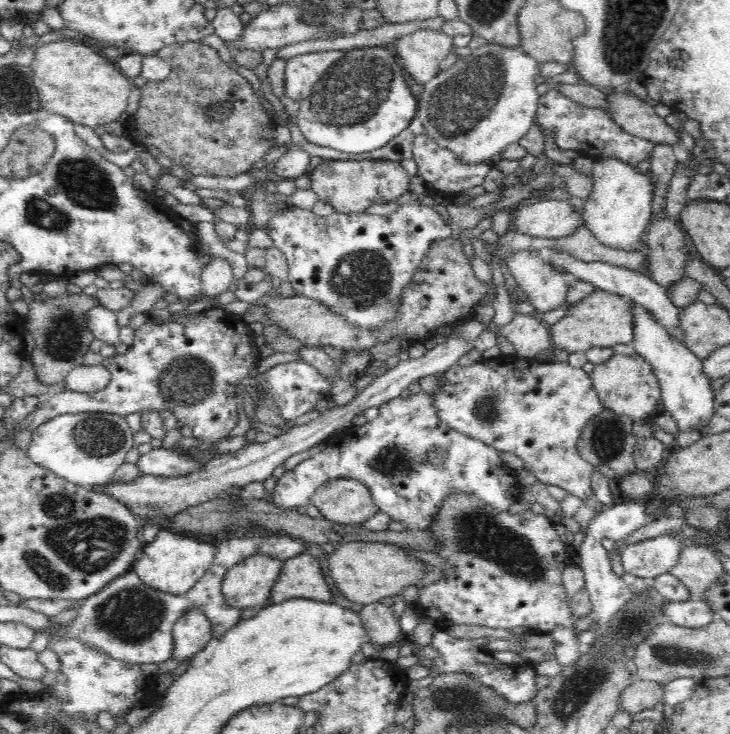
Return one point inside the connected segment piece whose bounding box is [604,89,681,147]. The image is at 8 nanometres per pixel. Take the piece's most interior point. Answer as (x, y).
(634, 116)

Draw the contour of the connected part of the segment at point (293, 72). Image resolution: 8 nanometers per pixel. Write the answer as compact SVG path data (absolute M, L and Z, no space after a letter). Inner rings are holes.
M326 50L298 54L286 60L284 78L286 97L300 102L308 98L326 70L344 56L343 50Z

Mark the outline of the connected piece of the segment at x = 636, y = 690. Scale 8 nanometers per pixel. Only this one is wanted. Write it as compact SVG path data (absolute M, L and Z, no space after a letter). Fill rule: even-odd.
M642 679L633 682L630 686L626 686L624 692L620 694L621 706L619 710L635 715L647 709L660 707L665 685Z

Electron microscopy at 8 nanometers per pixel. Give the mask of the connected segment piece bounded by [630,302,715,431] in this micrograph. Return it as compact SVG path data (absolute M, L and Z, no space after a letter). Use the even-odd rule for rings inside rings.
M636 302L632 303L634 336L631 345L654 368L662 395L663 406L672 413L679 430L702 431L714 416L714 388L712 379L705 374L703 359L698 358Z

